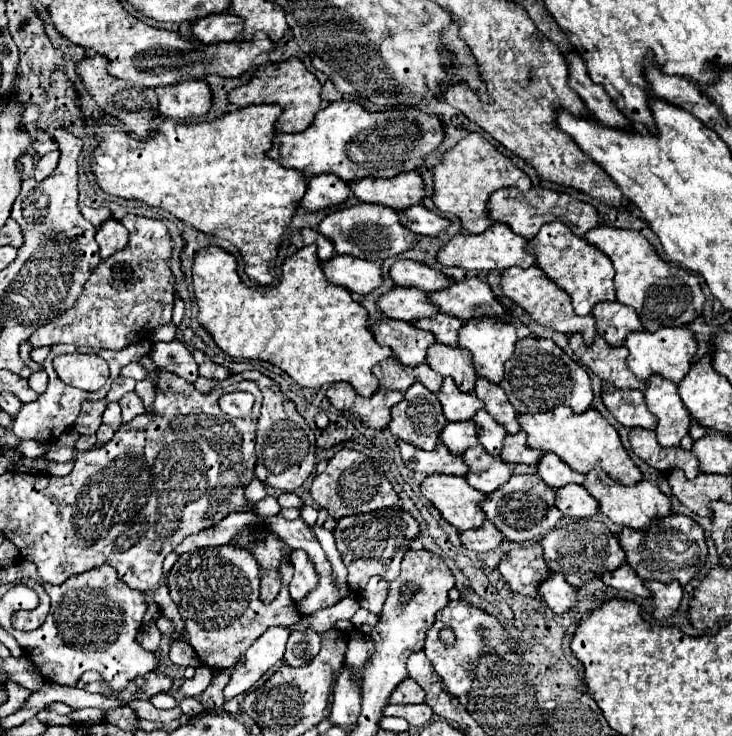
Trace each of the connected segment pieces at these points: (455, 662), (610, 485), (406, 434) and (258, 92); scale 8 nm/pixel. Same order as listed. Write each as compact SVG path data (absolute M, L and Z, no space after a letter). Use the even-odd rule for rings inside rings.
M459 598L459 600L451 600L443 610L437 612L435 624L427 630L423 652L427 654L427 658L433 664L435 672L443 678L449 694L459 698L459 696L469 694L471 684L473 684L473 670L477 668L479 658L483 654L505 656L507 652L519 652L519 642L515 642L515 638L509 636L507 628L493 614L489 614L489 612L477 608L477 606L471 606L467 600ZM443 626L451 628L457 636L457 642L451 648L445 648L439 640L439 630Z
M591 470L587 474L587 480L583 482L583 486L589 490L591 496L595 496L599 500L601 512L605 516L609 516L615 524L619 526L629 526L633 530L643 530L647 524L651 524L657 518L669 516L671 514L671 498L667 494L663 494L655 484L643 480L635 486L625 486L619 484L617 480L613 480L609 474L601 472L601 470Z
M415 382L405 392L403 400L393 408L391 416L391 434L423 450L433 450L439 442L443 428L447 426L447 418L443 416L437 394L429 392L419 382Z
M289 58L285 62L269 62L261 64L257 74L243 86L237 86L229 92L229 102L237 106L251 106L251 104L279 104L283 108L281 118L277 120L279 132L305 132L315 114L321 110L321 82L315 74L311 74L299 58Z

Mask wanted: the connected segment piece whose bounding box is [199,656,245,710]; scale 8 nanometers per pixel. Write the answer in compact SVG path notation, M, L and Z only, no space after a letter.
M241 656L237 662L239 662L239 664L235 664L235 666L231 666L231 668L225 668L223 672L219 672L219 676L213 678L213 684L209 684L207 690L199 696L199 700L201 700L201 704L203 704L205 710L219 710L219 708L223 706L223 702L225 702L225 700L223 700L223 688L227 686L233 670L245 662L245 656Z

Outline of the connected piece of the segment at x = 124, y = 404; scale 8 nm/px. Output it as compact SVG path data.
M127 392L127 396L123 396L119 400L119 406L121 406L121 412L123 412L123 422L129 422L133 420L137 414L143 414L143 400L135 394L135 392Z

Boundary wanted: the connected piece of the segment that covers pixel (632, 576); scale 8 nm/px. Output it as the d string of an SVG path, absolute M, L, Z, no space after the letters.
M629 564L619 566L615 572L607 572L601 578L607 586L617 588L617 590L625 590L631 592L633 596L641 596L641 598L649 598L651 590L645 586L645 582L635 574L635 570Z

